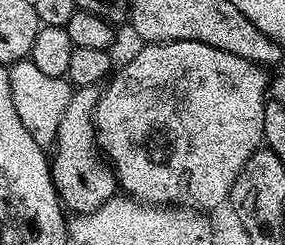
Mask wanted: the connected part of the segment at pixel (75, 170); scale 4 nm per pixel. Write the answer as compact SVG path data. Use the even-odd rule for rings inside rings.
M77 87L70 97L70 105L58 121L56 141L50 148L50 164L53 184L60 202L69 212L85 215L94 213L106 205L106 201L117 198L116 172L106 162L99 143L96 142L96 106L101 88Z

